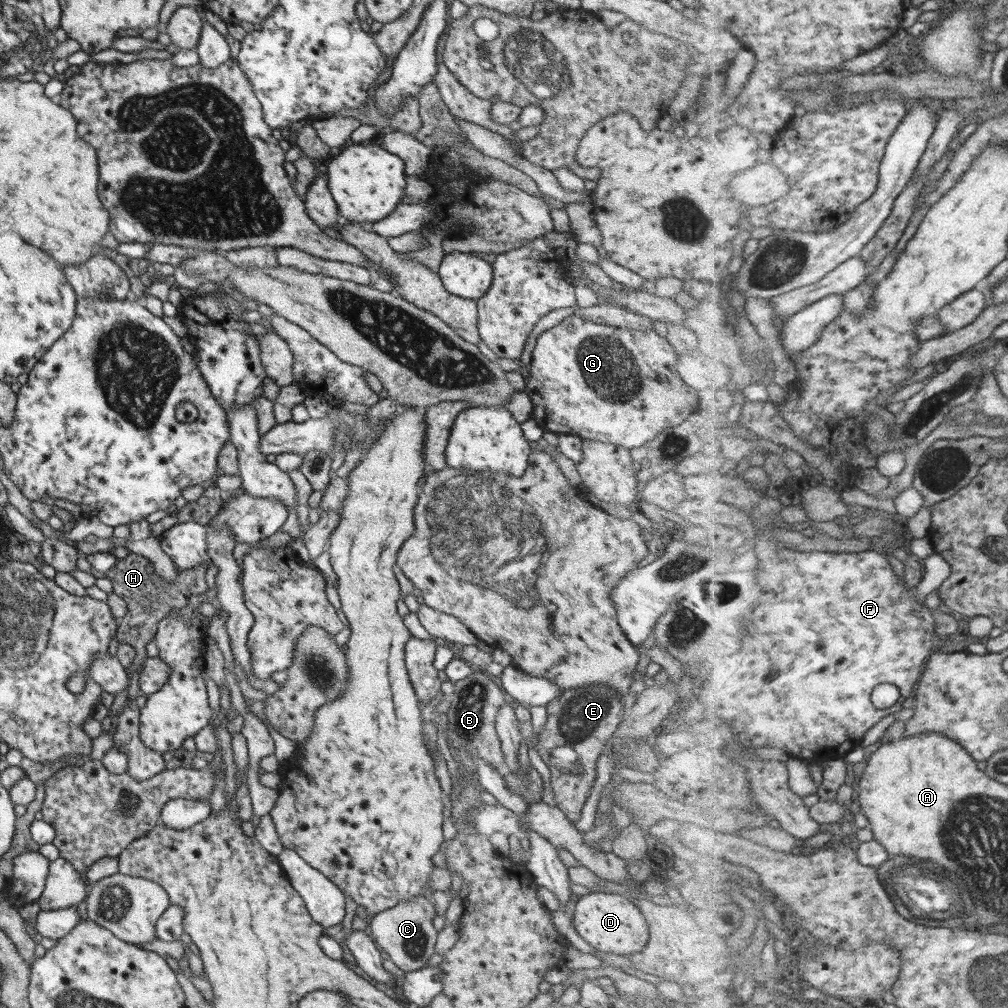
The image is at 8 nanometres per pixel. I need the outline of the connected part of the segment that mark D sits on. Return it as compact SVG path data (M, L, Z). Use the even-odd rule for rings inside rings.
M595 891L581 895L572 905L572 925L575 933L589 946L601 952L631 955L639 953L648 941L647 922L635 904L623 895Z

